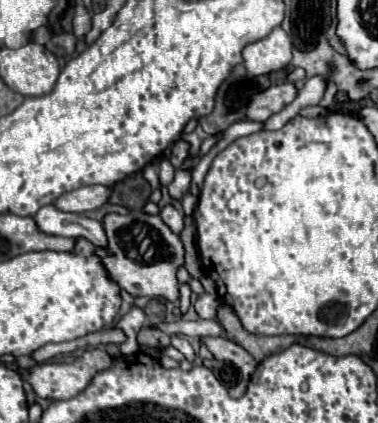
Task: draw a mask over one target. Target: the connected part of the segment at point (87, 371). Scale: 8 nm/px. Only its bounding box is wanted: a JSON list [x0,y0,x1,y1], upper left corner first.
[20,349,112,399]

